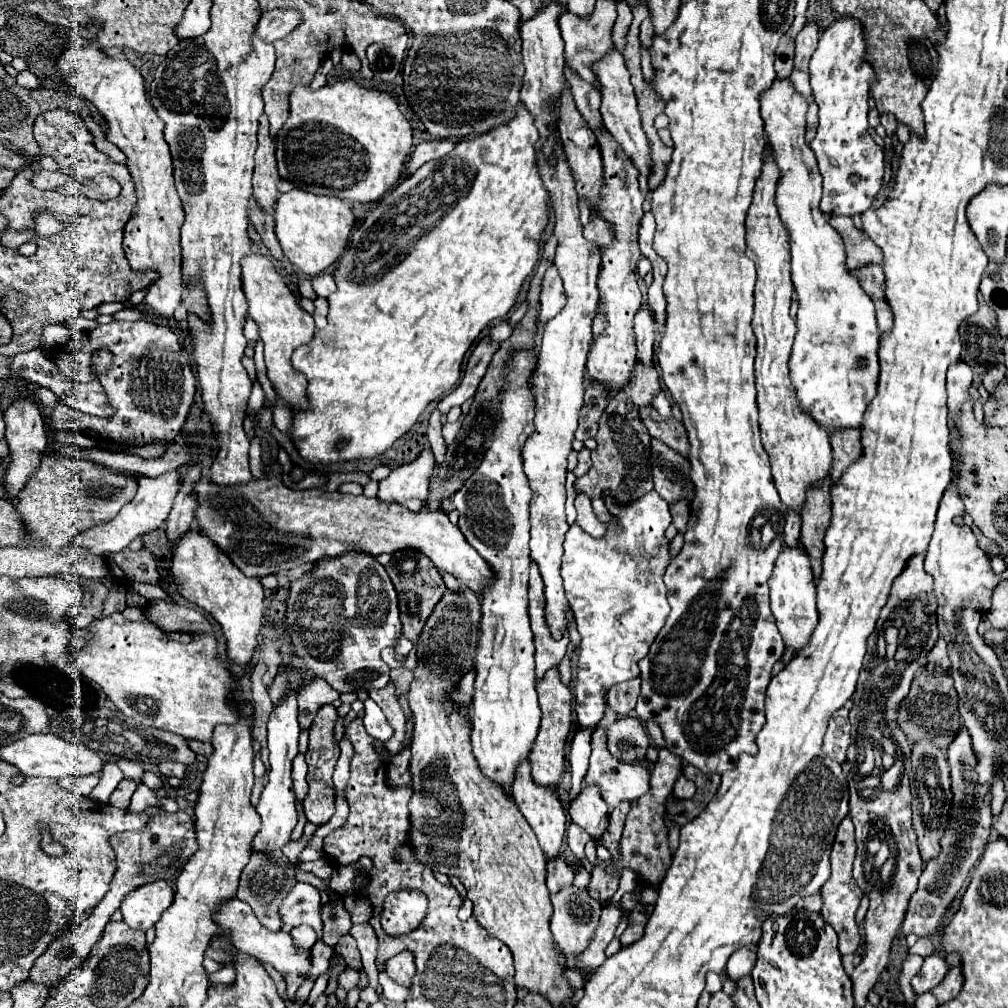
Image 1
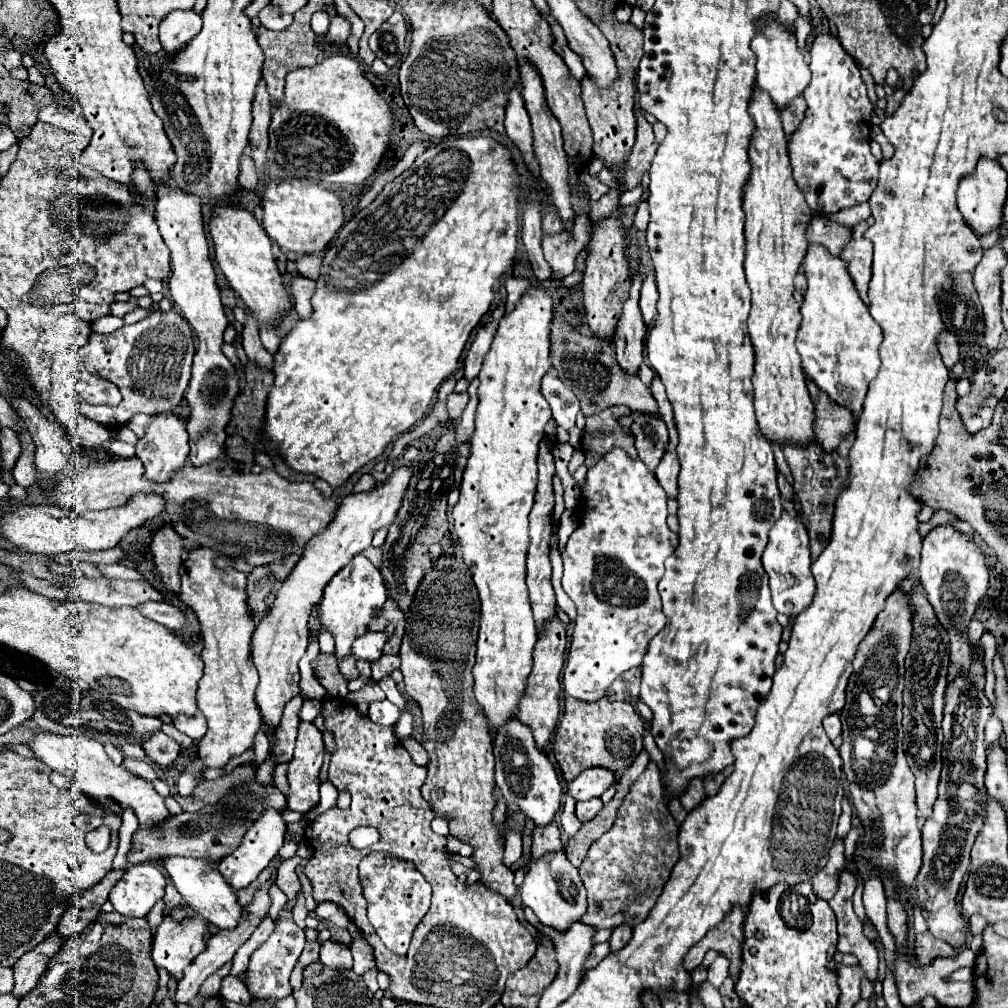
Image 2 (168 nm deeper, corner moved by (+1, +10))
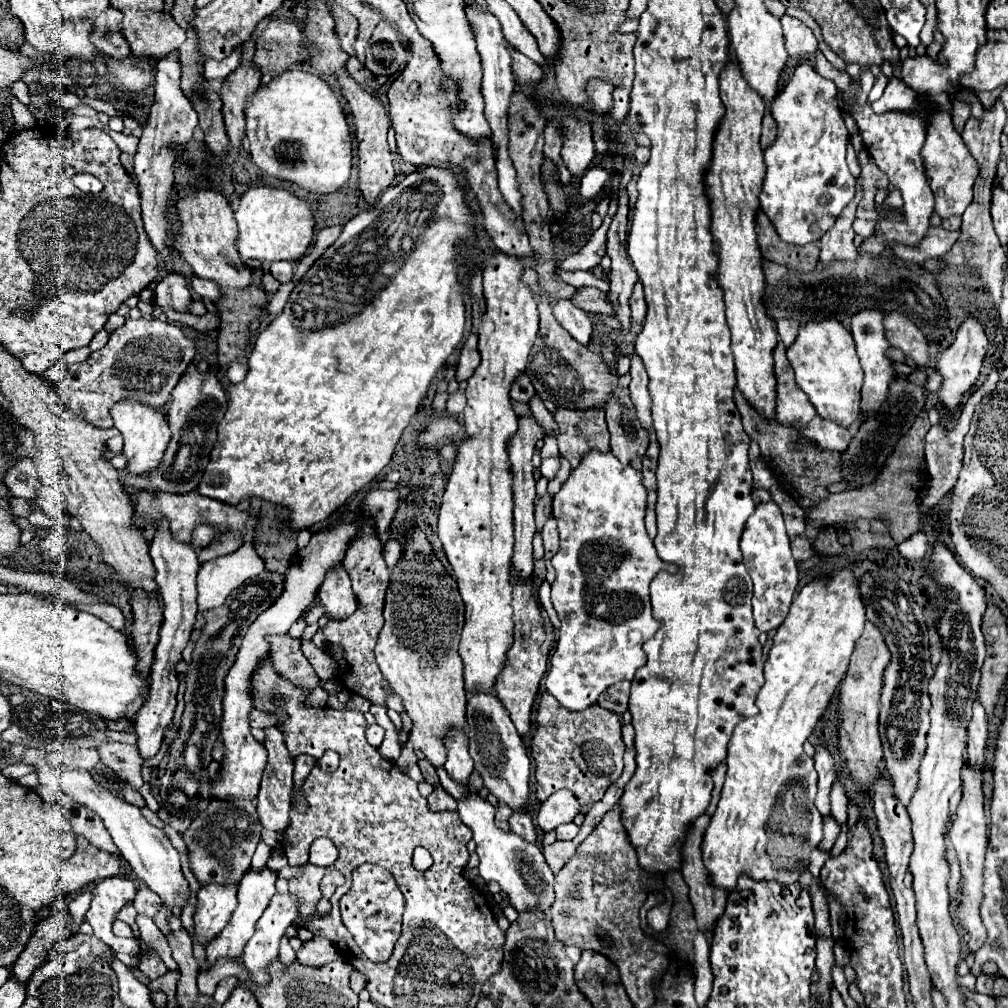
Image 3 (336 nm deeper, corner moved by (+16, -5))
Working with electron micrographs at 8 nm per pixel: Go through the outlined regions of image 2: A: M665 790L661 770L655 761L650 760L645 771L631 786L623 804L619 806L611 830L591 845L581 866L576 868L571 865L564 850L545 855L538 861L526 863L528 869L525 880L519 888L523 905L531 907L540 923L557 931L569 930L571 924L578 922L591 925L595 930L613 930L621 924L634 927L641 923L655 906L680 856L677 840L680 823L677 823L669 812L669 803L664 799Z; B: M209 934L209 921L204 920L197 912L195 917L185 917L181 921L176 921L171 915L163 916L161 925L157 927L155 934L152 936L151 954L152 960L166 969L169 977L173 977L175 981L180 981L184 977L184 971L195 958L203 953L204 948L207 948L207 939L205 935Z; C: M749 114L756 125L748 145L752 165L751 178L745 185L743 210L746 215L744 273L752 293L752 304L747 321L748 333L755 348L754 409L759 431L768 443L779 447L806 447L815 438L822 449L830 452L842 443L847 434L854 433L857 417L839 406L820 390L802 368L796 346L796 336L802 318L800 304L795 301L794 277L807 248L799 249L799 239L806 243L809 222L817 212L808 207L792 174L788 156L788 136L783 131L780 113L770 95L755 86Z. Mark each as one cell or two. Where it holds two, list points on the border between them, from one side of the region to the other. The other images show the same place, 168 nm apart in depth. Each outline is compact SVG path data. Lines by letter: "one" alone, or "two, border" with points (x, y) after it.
A: two, border (578, 868), (578, 875), (586, 890), (587, 901), (586, 911), (580, 921)
B: one
C: two, border (806, 376), (807, 391), (815, 411), (813, 430), (816, 437)

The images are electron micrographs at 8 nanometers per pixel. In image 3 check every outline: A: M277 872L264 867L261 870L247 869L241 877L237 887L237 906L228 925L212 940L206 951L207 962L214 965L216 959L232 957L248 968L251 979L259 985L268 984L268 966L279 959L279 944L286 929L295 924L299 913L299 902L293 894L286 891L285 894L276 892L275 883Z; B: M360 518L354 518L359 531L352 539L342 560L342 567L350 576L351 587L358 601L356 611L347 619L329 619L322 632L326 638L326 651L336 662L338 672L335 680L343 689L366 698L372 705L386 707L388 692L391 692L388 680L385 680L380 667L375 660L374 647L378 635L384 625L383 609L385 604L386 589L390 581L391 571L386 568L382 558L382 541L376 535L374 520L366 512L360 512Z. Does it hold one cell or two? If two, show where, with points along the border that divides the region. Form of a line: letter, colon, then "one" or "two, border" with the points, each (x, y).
A: two, border (276, 892), (255, 922), (252, 935), (244, 945), (239, 957), (240, 959)
B: one

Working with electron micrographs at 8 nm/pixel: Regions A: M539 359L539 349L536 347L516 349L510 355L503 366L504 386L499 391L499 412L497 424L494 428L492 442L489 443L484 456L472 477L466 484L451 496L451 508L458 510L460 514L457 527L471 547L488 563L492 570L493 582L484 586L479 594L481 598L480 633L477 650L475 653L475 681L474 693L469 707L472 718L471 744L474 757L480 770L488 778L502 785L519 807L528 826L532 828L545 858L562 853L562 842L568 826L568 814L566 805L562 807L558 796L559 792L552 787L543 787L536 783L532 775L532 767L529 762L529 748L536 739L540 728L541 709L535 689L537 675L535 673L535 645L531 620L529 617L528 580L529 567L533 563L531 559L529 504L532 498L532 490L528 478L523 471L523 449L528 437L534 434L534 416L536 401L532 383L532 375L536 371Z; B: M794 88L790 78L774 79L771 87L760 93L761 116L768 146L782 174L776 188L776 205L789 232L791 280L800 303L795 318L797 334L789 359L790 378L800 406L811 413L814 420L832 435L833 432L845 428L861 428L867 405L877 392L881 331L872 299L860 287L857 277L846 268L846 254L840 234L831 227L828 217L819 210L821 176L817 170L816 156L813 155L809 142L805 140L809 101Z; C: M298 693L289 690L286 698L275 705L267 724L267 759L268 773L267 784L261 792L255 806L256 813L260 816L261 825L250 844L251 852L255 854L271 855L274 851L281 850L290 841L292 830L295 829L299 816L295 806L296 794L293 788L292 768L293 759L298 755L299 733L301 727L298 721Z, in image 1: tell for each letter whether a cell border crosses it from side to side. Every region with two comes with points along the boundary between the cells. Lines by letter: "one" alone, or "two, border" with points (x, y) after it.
A: two, border (526, 759), (524, 758), (514, 767), (509, 791)
B: one
C: one

